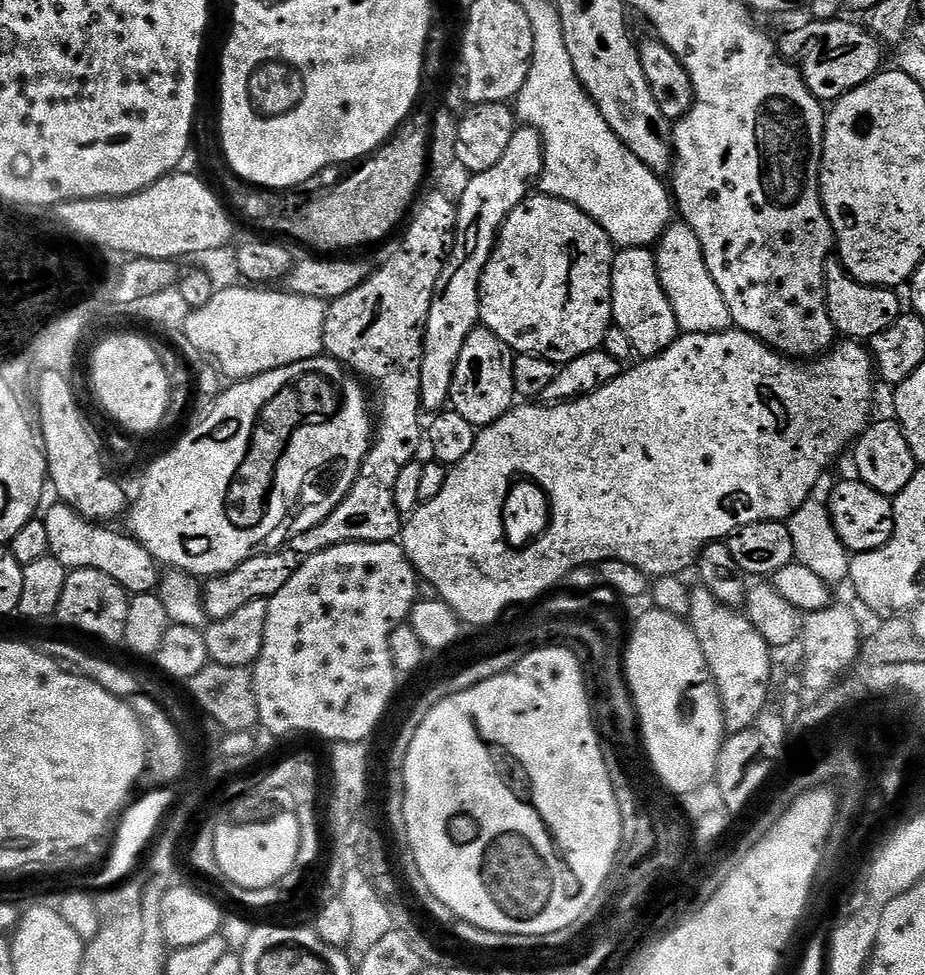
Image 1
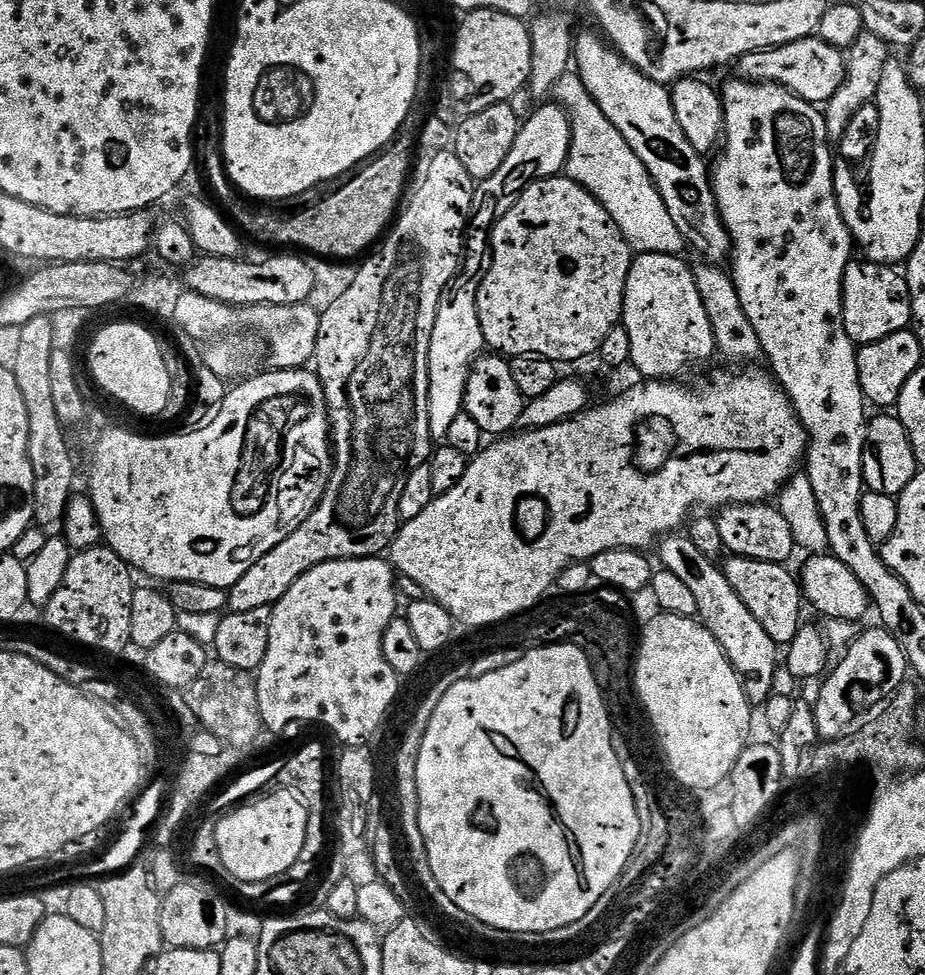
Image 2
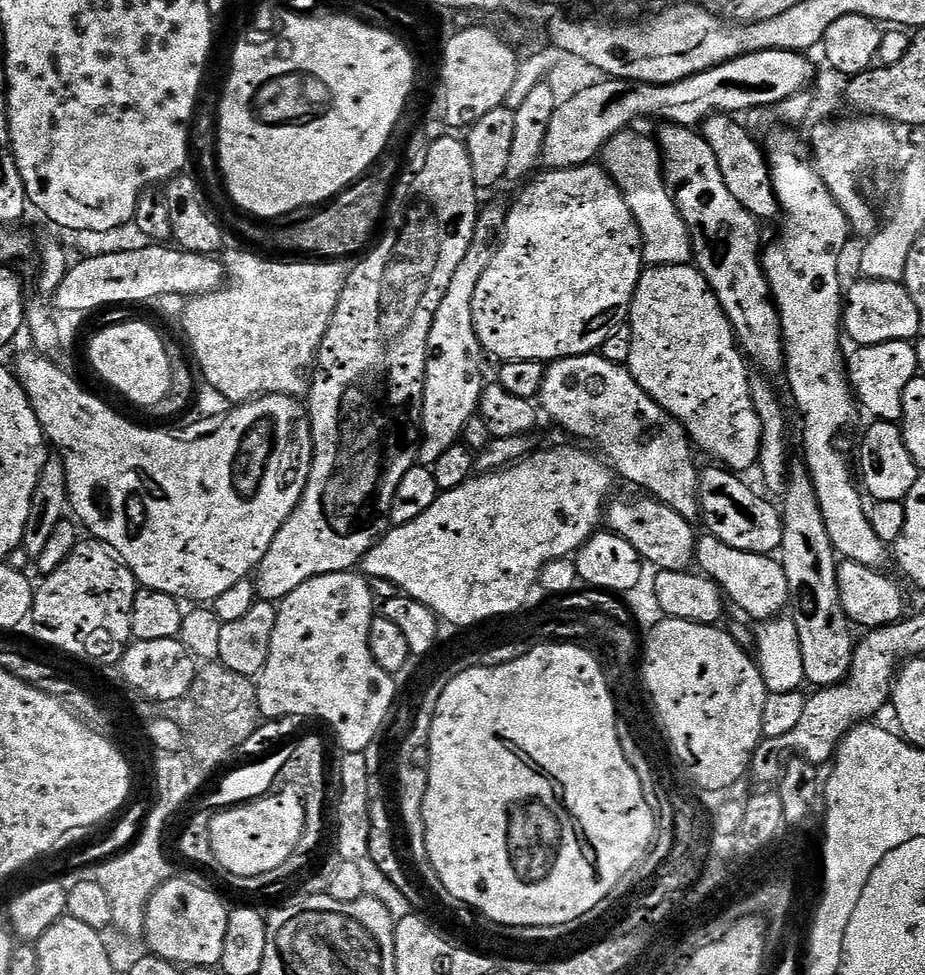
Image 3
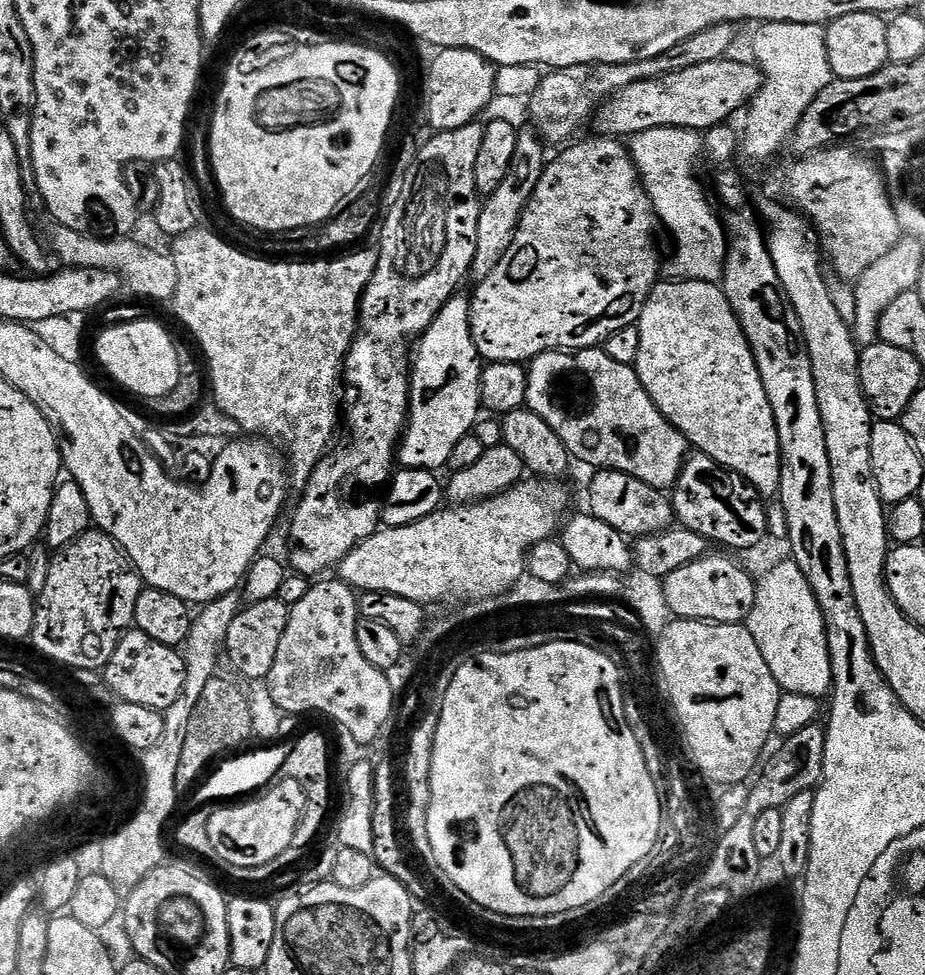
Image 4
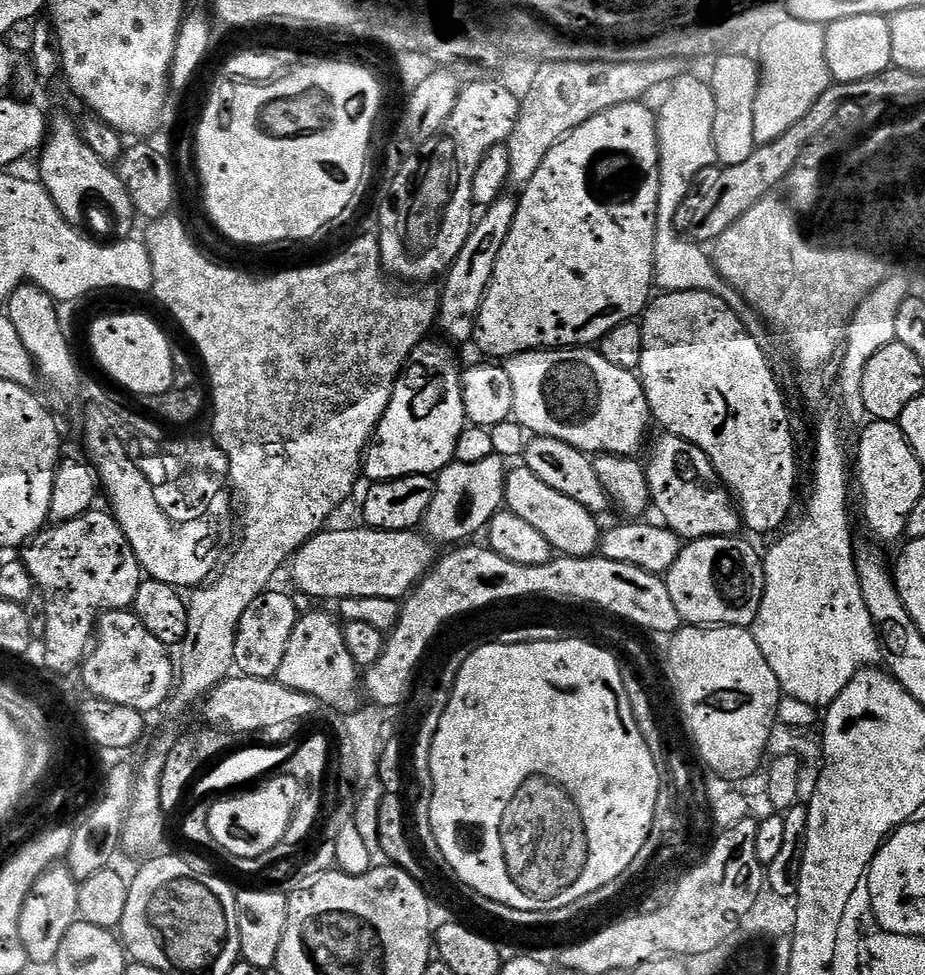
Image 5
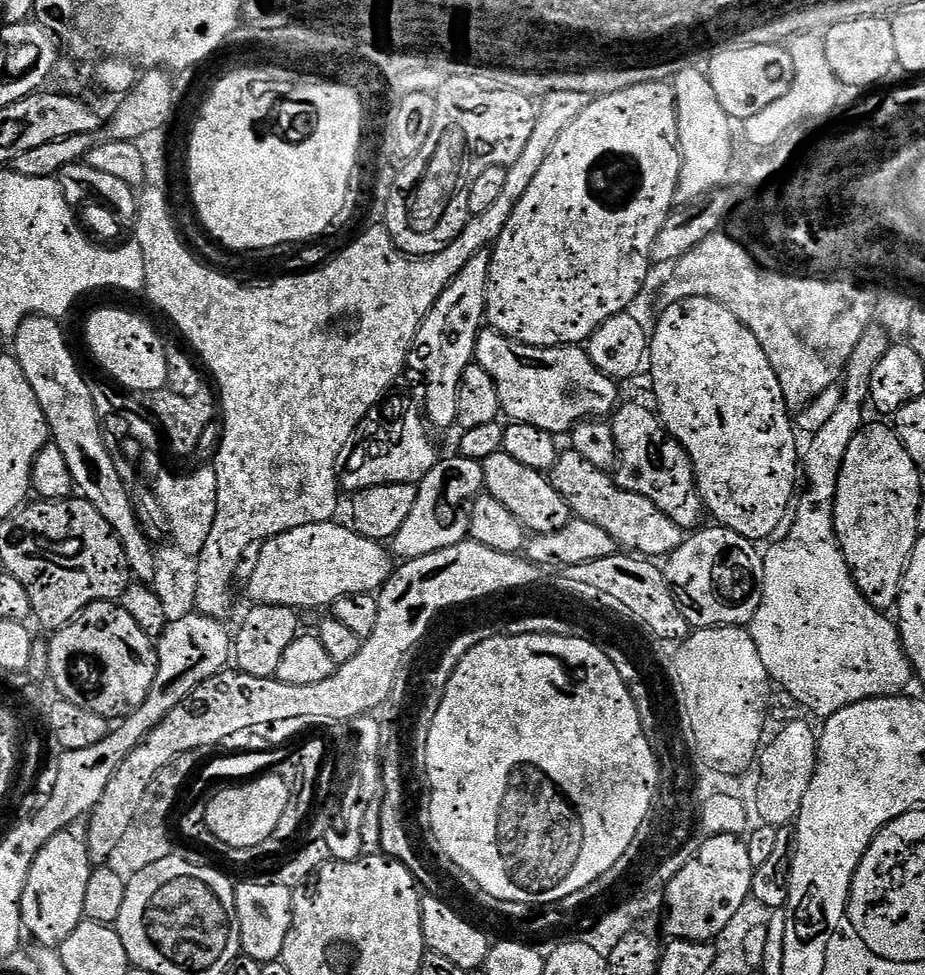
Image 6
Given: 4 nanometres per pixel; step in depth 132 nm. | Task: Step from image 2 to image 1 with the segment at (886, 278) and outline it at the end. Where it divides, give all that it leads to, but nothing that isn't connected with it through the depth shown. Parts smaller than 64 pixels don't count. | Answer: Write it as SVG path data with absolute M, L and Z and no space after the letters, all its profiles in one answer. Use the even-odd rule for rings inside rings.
M839 262L829 263L825 268L824 285L826 286L826 306L830 310L830 322L836 327L837 333L849 341L871 341L873 336L882 334L882 330L886 330L886 326L894 326L896 319L902 315L899 296L901 293L899 291L891 288L876 288L873 284L858 282Z

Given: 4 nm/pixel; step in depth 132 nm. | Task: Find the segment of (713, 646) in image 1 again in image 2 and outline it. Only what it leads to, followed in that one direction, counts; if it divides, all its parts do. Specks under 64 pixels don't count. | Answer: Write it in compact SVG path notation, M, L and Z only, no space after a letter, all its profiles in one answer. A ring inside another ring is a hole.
M669 534L659 541L660 560L663 571L675 574L687 588L694 593L696 603L696 616L710 634L722 646L730 666L740 676L744 684L744 693L748 703L753 706L763 706L769 696L773 694L774 674L778 667L776 652L778 645L766 630L762 630L762 625L754 614L750 614L746 602L734 594L734 586L726 578L726 574L717 564L717 561L706 558L698 546L686 534Z

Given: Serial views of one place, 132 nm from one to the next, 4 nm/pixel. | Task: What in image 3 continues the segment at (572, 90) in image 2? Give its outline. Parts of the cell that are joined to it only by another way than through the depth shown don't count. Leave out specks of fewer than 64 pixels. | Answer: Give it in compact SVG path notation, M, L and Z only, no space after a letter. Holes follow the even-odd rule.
M636 130L614 134L604 146L602 167L620 187L626 206L634 214L644 239L644 263L651 266L678 266L692 264L692 235L676 205L676 196L670 191L666 168L660 158L660 148L655 139L643 136Z

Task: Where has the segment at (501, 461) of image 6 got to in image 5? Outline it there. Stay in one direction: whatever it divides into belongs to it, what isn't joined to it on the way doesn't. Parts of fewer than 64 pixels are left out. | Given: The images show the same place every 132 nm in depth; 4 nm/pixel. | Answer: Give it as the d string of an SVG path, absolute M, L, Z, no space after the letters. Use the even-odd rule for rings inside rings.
M526 466L513 467L504 484L504 499L507 511L518 514L518 518L530 522L552 543L557 553L566 556L591 556L599 549L602 527L597 517L586 506L582 506L574 498L554 490L554 486L546 486L538 474L534 474Z

